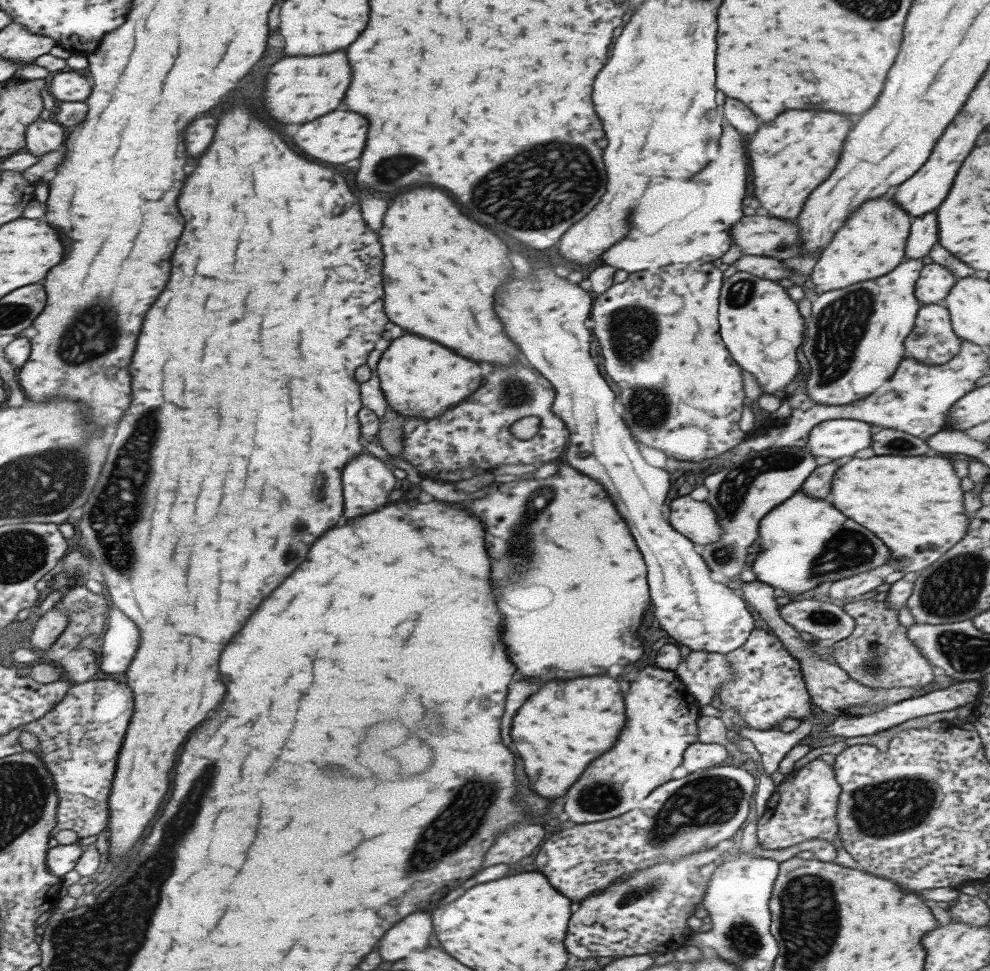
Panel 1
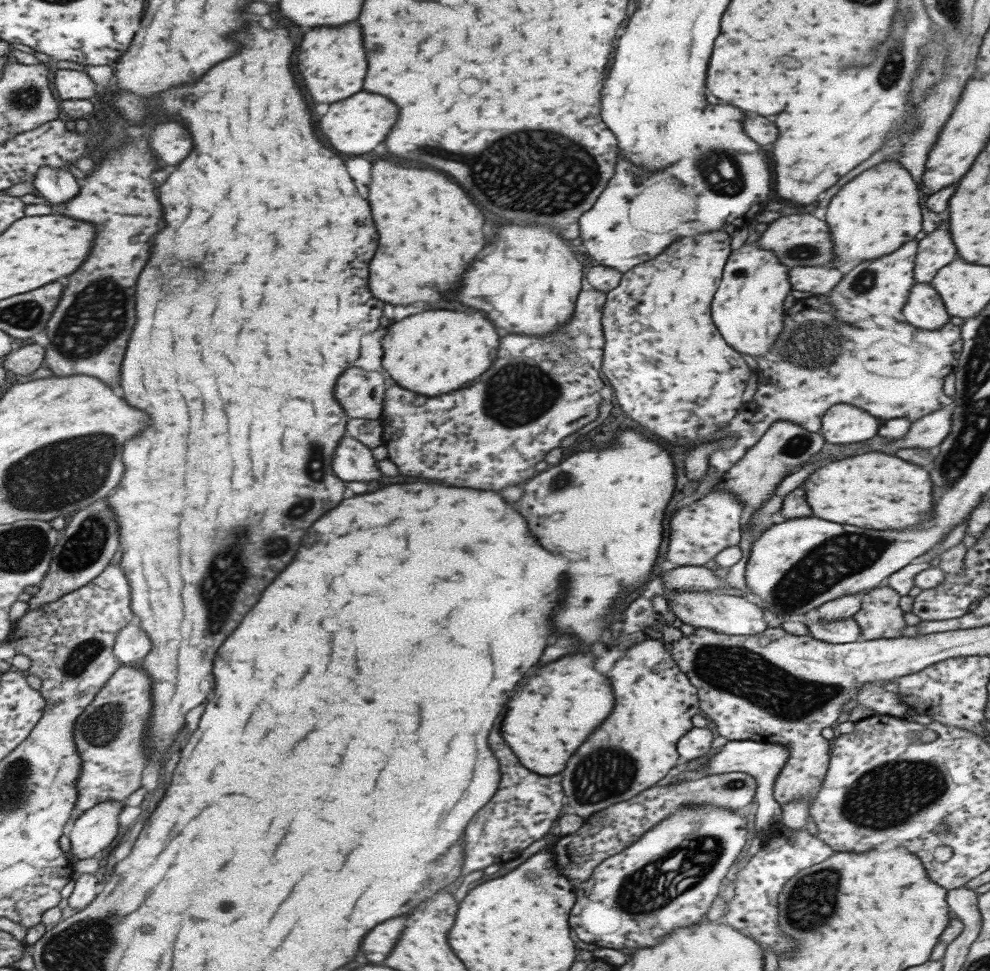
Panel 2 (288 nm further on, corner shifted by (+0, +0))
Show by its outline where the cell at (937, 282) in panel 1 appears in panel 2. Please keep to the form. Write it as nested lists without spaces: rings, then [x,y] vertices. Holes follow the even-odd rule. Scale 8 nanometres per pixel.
[[[947,220],[941,222],[943,226],[935,232],[927,234],[923,240],[917,242],[917,256],[915,256],[915,284],[929,284],[939,268],[945,268],[955,258],[955,244],[949,236]]]

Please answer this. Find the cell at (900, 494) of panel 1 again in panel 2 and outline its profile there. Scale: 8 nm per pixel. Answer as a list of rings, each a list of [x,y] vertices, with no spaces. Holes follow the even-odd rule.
[[[867,452],[815,470],[805,482],[807,504],[813,516],[837,524],[851,524],[875,530],[905,530],[933,516],[933,496],[929,474],[911,462]]]

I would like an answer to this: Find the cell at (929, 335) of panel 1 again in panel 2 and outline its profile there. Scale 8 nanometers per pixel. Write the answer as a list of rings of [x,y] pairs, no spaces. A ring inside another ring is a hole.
[[[915,284],[909,290],[909,298],[903,306],[903,322],[919,330],[937,332],[947,326],[949,318],[939,292],[935,292],[931,284]]]

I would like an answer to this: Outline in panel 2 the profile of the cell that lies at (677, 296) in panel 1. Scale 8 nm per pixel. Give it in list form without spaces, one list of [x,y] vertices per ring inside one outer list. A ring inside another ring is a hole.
[[[723,230],[683,238],[663,250],[653,262],[649,260],[623,272],[617,288],[607,292],[607,302],[601,310],[605,338],[601,372],[613,388],[619,408],[643,430],[673,446],[701,442],[717,430],[721,432],[739,412],[743,390],[751,376],[741,354],[721,340],[709,318],[709,304],[727,256],[729,238]]]

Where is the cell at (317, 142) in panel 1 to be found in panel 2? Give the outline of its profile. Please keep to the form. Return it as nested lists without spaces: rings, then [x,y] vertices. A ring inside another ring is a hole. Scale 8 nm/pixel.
[[[357,92],[355,96],[349,96],[347,100],[339,100],[339,102],[331,104],[329,110],[319,118],[317,130],[321,132],[321,136],[325,140],[329,140],[327,144],[335,152],[341,152],[347,156],[357,156],[357,154],[371,152],[375,144],[383,142],[383,138],[389,132],[395,118],[397,118],[397,108],[387,98],[383,98],[379,94]]]

